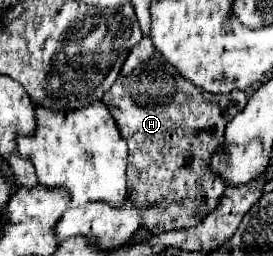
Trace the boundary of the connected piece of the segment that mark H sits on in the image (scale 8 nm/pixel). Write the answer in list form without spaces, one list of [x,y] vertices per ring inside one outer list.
[[[142,38],[134,46],[134,50],[130,50],[130,56],[122,66],[122,72],[118,74],[118,80],[102,98],[110,114],[118,122],[120,134],[126,138],[130,148],[128,198],[138,202],[152,202],[152,208],[144,214],[144,228],[148,228],[152,234],[160,234],[164,230],[174,228],[192,228],[218,206],[218,200],[224,194],[226,184],[222,184],[222,180],[218,180],[218,176],[210,172],[210,156],[214,156],[214,152],[222,152],[224,128],[236,114],[236,108],[228,108],[224,98],[226,96],[204,92],[192,86],[190,82],[182,80],[176,68],[166,64],[166,60],[154,50],[148,38]]]

